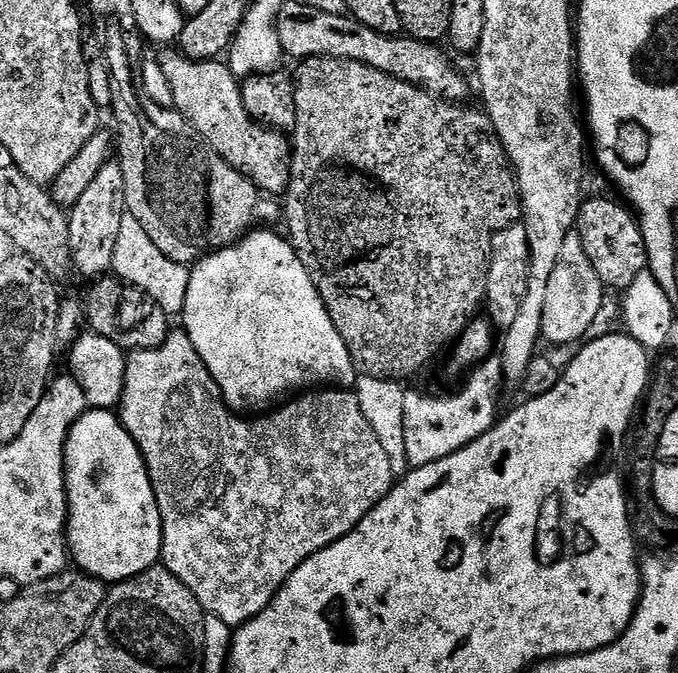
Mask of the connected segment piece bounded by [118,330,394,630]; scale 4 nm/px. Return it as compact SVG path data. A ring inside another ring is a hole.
M183 330L171 333L170 346L132 352L127 361L124 393L118 405L118 415L120 423L132 435L141 454L144 455L144 465L148 468L148 477L156 495L164 535L163 567L168 568L170 574L178 577L195 594L205 613L217 615L233 630L262 614L262 610L266 610L269 602L276 597L276 591L288 581L294 570L298 570L298 566L302 566L302 562L306 562L306 558L318 554L318 550L338 542L338 538L353 532L358 522L362 522L362 518L366 518L366 514L370 514L374 505L392 489L394 479L390 461L382 450L382 445L378 442L370 423L363 417L355 391L312 390L259 418L245 418L233 412L224 403L220 387L214 382L212 375L204 369L198 350L194 350L194 342L190 342L187 332Z

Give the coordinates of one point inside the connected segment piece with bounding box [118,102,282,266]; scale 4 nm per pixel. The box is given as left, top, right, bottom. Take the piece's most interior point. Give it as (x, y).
(189, 200)

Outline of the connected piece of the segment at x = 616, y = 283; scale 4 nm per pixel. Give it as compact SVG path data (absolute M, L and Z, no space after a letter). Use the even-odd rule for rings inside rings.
M585 199L580 205L574 229L581 238L587 257L598 272L598 278L608 290L627 290L634 278L638 278L638 274L645 272L648 267L648 251L639 219L623 203L620 204L612 200Z

